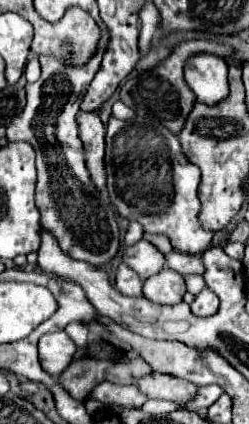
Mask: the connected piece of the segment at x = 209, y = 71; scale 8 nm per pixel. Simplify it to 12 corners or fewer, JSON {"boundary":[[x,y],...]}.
{"boundary":[[215,54],[191,56],[185,80],[209,106],[229,94],[227,64]]}

